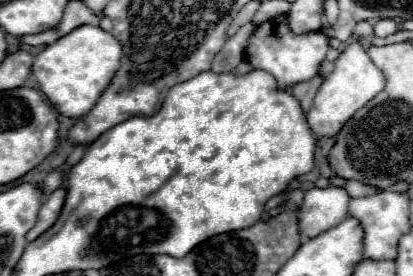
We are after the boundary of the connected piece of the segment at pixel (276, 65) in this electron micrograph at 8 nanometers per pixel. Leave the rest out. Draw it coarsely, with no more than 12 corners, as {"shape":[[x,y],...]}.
{"shape":[[286,16],[248,40],[252,68],[280,88],[314,78],[330,48],[322,32],[296,36]]}

